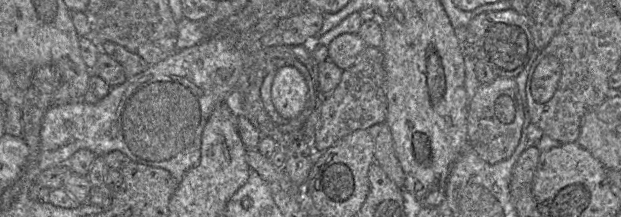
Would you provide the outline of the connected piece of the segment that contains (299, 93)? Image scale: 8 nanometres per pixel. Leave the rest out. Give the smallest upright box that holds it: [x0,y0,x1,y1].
[271,64,308,121]

